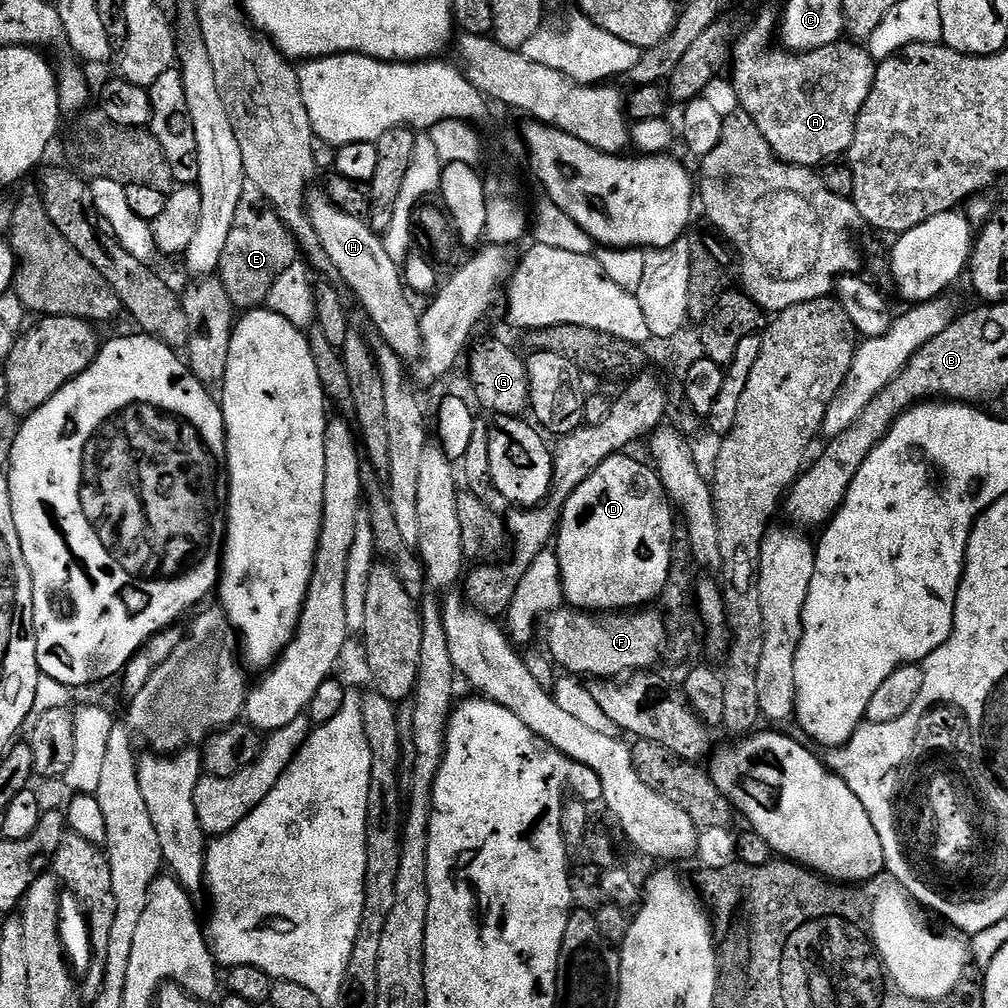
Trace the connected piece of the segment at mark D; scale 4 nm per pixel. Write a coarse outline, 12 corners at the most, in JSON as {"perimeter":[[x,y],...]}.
{"perimeter":[[617,454],[570,494],[564,599],[593,614],[659,601],[674,505]]}

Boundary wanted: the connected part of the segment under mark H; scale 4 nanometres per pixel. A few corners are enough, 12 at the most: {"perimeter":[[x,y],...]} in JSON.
{"perimeter":[[311,193],[343,287],[405,362],[424,351],[401,265],[367,219]]}

